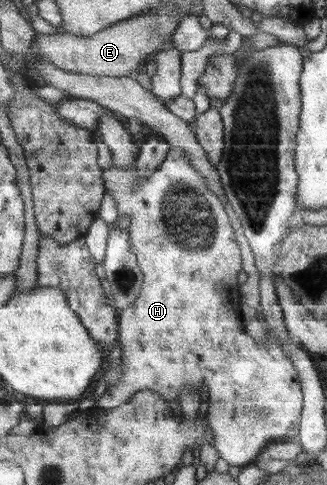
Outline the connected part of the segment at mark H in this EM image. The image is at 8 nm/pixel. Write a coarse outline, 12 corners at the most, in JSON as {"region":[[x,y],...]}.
{"region":[[182,147],[105,188],[145,282],[119,314],[139,390],[207,395],[240,469],[301,422],[301,374],[240,309],[242,250]]}

